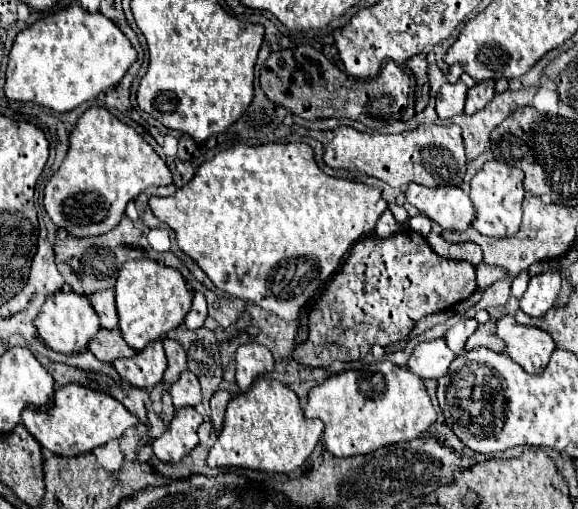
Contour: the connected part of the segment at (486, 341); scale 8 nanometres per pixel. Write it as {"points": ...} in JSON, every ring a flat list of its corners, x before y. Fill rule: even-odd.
{"points":[[491,317,487,323,479,325,479,329,471,335,471,339,467,339,465,349,471,351,471,349,477,349,477,347,487,347,487,349,491,349,495,353,503,353,505,345,495,333,495,323,497,323,497,319]]}

